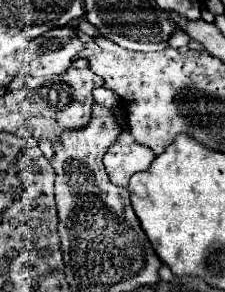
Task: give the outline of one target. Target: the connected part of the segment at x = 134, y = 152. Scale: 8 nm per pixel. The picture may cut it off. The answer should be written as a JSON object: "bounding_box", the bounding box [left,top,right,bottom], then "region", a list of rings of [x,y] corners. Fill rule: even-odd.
{"bounding_box":[104,131,154,187],"region":[[[122,131],[118,139],[110,145],[110,149],[104,155],[104,167],[108,171],[108,177],[114,185],[126,187],[130,177],[138,171],[146,171],[152,161],[154,153],[150,147],[144,147],[136,143],[130,135],[130,131]]]}

